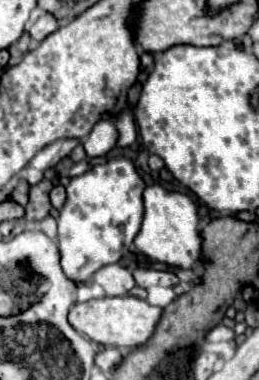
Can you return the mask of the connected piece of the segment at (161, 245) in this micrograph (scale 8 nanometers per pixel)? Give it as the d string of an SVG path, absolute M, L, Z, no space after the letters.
M152 184L144 188L142 200L144 200L144 218L142 228L134 238L134 246L154 262L164 262L180 268L198 268L202 264L200 262L202 238L198 234L200 218L190 196L182 192L170 192L158 184Z

